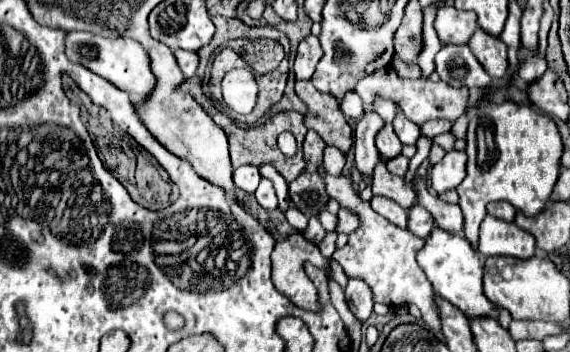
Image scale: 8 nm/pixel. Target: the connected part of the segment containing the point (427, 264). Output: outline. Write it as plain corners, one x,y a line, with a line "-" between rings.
435,228
427,238
423,250
417,254
419,266
425,270
435,294
459,308
467,318
489,318
499,314
499,308
483,292
485,258
459,234

